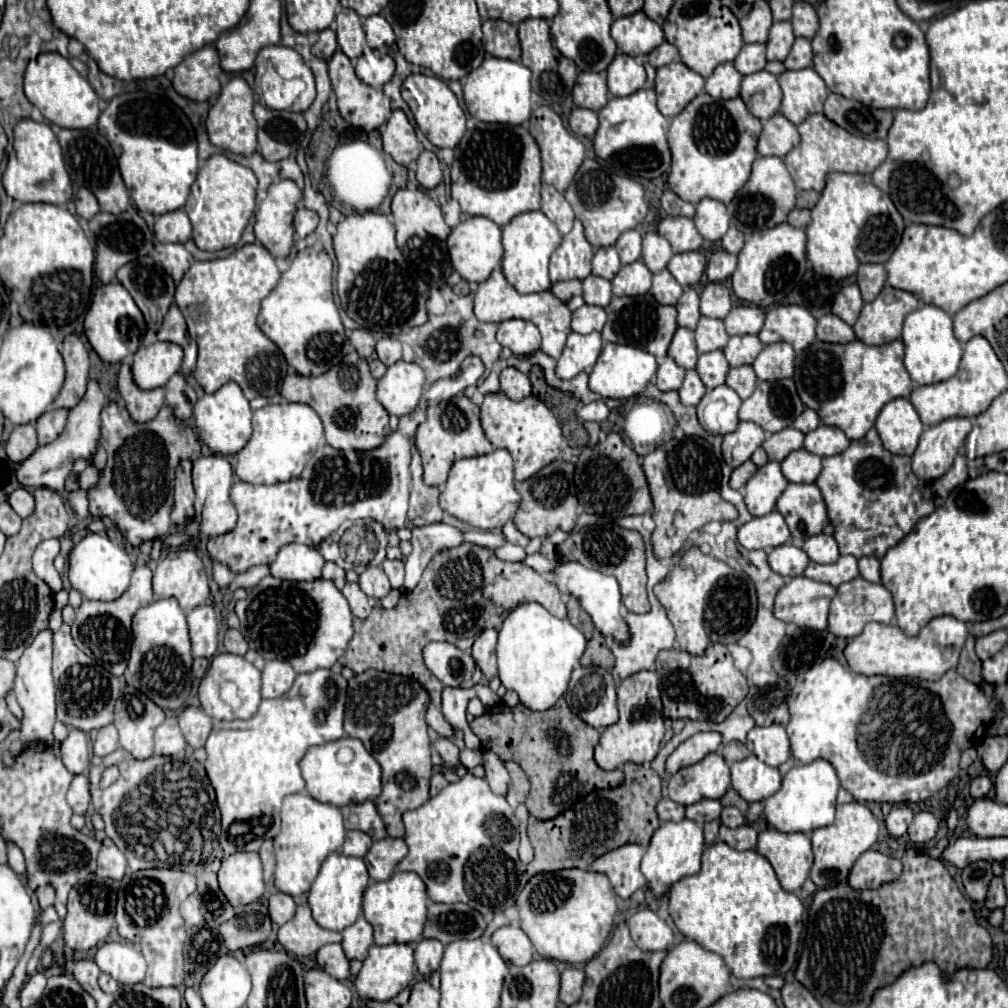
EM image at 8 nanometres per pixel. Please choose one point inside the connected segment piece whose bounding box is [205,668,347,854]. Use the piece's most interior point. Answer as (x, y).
(252, 768)

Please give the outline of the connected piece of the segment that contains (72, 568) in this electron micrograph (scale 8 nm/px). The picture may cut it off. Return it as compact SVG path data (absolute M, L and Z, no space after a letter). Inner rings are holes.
M87 532L85 538L73 546L69 556L69 582L75 590L89 600L117 600L127 588L133 574L133 562L129 560L125 548L113 544L107 534Z

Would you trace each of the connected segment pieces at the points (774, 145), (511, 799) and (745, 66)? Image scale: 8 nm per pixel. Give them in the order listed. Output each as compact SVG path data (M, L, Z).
M775 114L763 124L757 152L761 156L783 158L797 144L799 144L799 134L797 134L795 124L791 124L783 114Z
M505 762L505 768L509 770L509 776L511 776L511 784L509 784L509 792L505 794L505 800L509 802L511 808L517 808L527 796L529 782L517 762Z
M743 44L739 56L733 62L733 66L737 68L737 72L743 74L743 76L763 70L765 64L767 64L765 44Z

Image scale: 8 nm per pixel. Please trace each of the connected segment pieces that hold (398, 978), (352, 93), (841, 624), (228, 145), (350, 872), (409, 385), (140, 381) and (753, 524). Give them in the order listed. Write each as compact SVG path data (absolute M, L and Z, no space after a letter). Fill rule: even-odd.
M387 944L369 948L355 988L361 998L393 1000L413 980L413 948L409 944Z
M337 50L333 54L333 58L329 60L329 76L331 76L331 84L333 84L333 92L337 96L337 104L339 104L339 112L343 116L345 122L353 124L355 128L361 128L365 132L371 132L371 130L377 130L381 128L387 118L389 118L389 100L385 98L385 94L365 82L361 82L357 76L355 76L355 70L349 62L349 58Z
M857 576L855 580L845 582L837 588L837 594L831 600L831 608L829 608L829 632L841 638L855 638L857 634L861 634L863 626L871 620L881 624L891 624L893 612L895 610L893 610L891 592L883 584L873 584Z
M241 76L232 77L223 86L219 100L211 106L207 122L205 122L211 144L223 150L229 150L233 154L251 156L257 150L257 120L253 116L253 104L255 104L255 96L249 84Z
M337 852L329 854L319 870L319 876L315 878L309 890L309 906L313 912L313 920L321 928L337 930L337 932L351 926L361 914L361 898L363 898L363 890L367 888L367 884L369 884L369 876L367 876L367 866L363 858L343 856Z
M399 360L387 368L385 376L377 382L377 398L389 414L405 416L419 404L425 384L425 372L415 362Z
M153 342L141 346L131 364L133 380L141 390L153 390L167 384L167 380L181 368L183 350L173 342Z
M777 510L749 520L737 532L739 544L751 550L765 550L765 548L781 546L789 540L789 536L791 534L787 530L787 524Z

